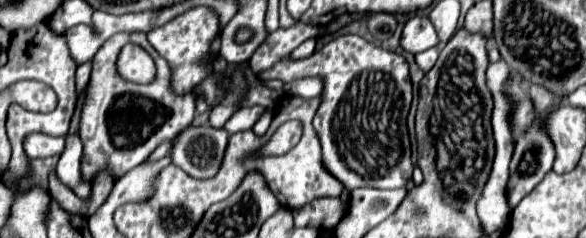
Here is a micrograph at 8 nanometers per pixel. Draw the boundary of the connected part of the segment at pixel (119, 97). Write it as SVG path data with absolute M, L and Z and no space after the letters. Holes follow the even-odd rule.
M143 31L135 33L117 33L111 39L103 43L103 47L93 57L93 69L91 69L91 81L87 91L87 101L81 115L81 141L83 141L83 159L81 159L81 177L83 181L93 183L99 171L109 173L113 179L123 177L129 169L141 165L157 145L163 141L173 139L179 131L183 131L191 121L195 113L195 93L203 93L207 103L213 105L219 101L219 97L225 95L229 87L229 75L237 65L229 65L227 79L223 93L215 87L215 77L207 77L199 87L195 87L193 93L185 97L177 97L169 89L169 67L165 59L147 43L147 37ZM135 43L141 45L155 61L155 79L147 85L125 81L117 73L117 57L123 49L123 45ZM101 151L101 153L99 153Z

